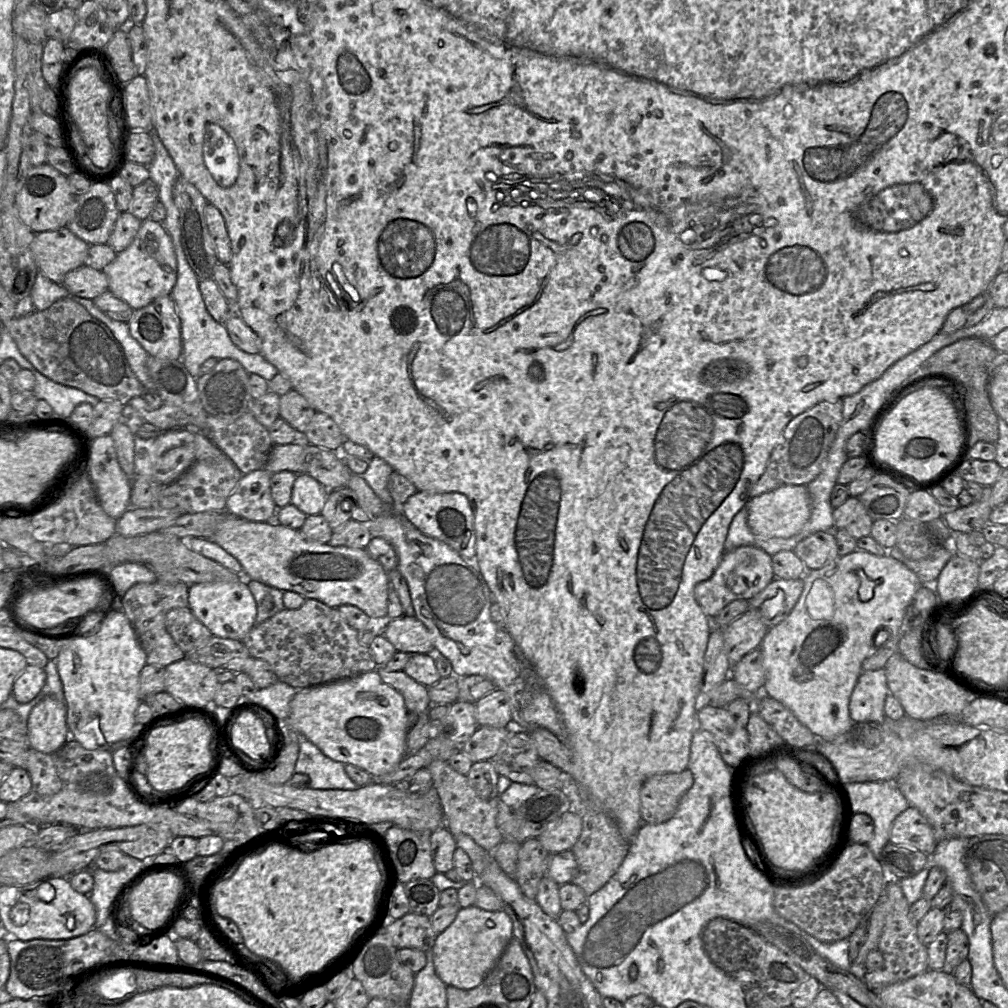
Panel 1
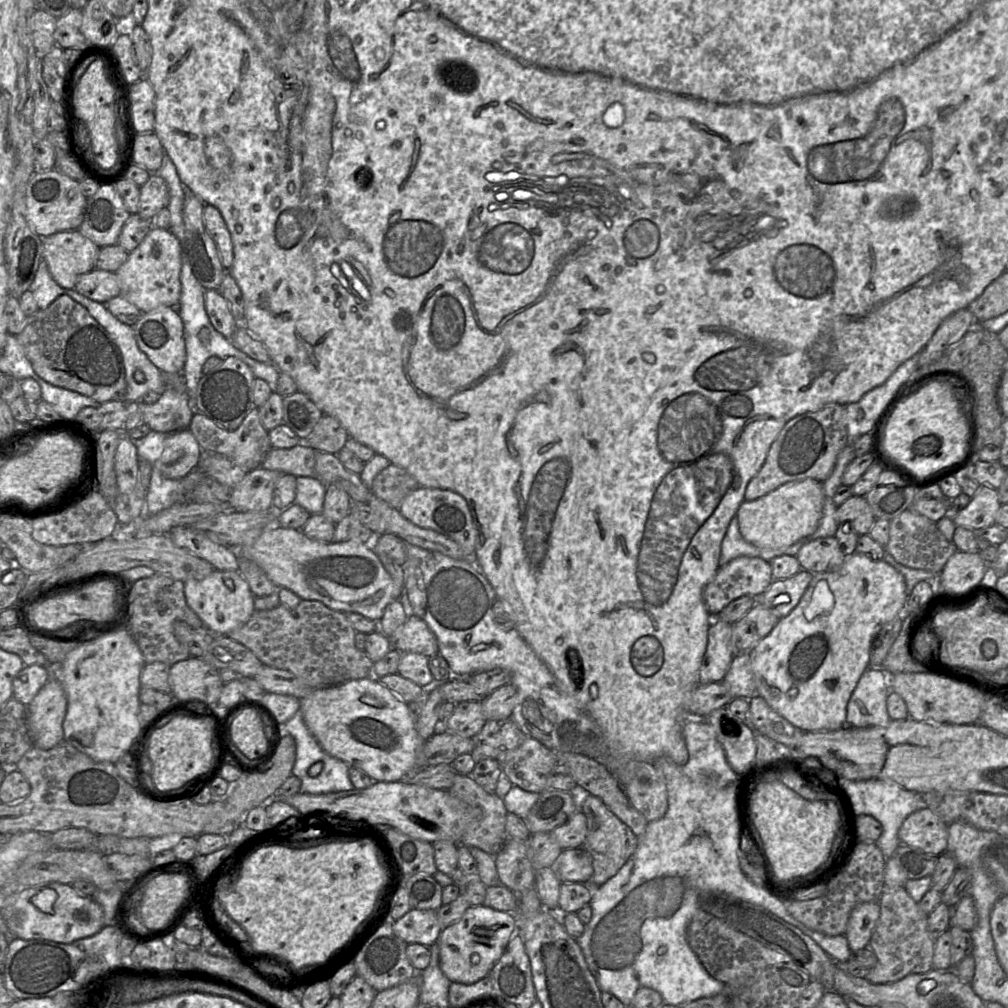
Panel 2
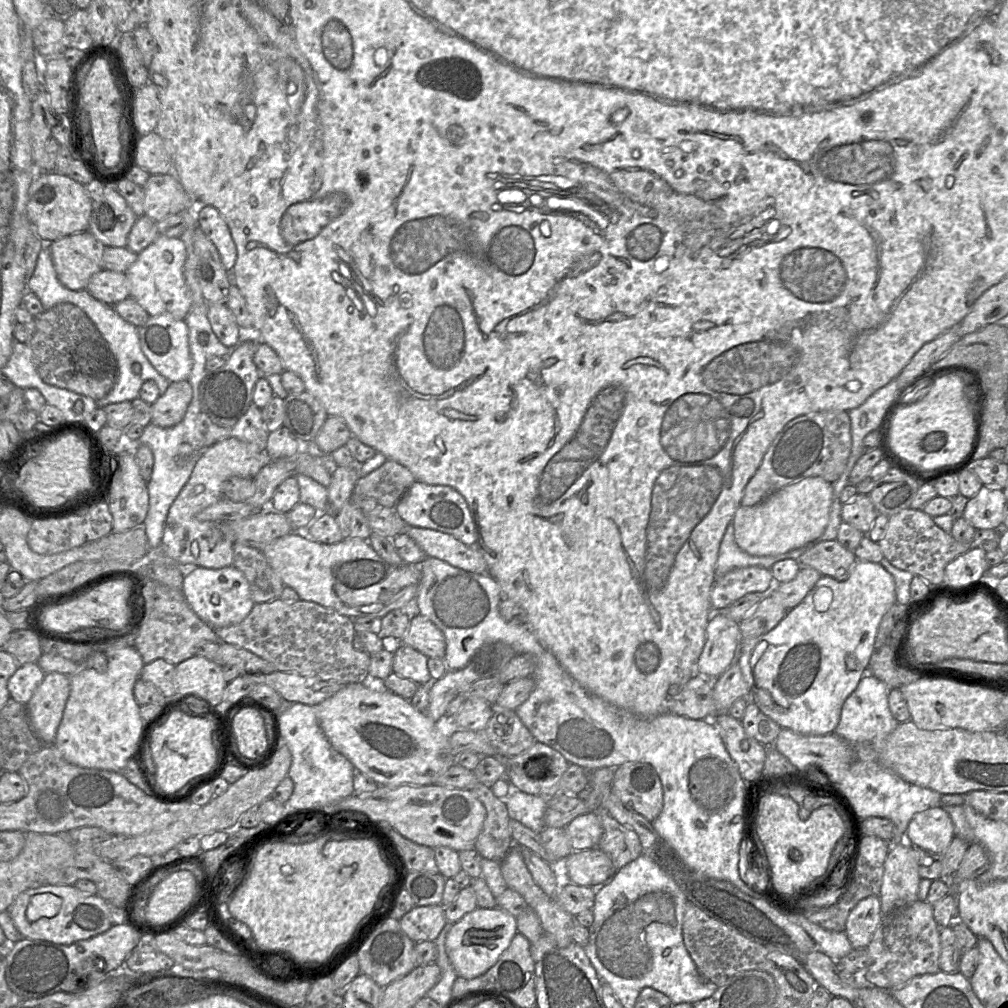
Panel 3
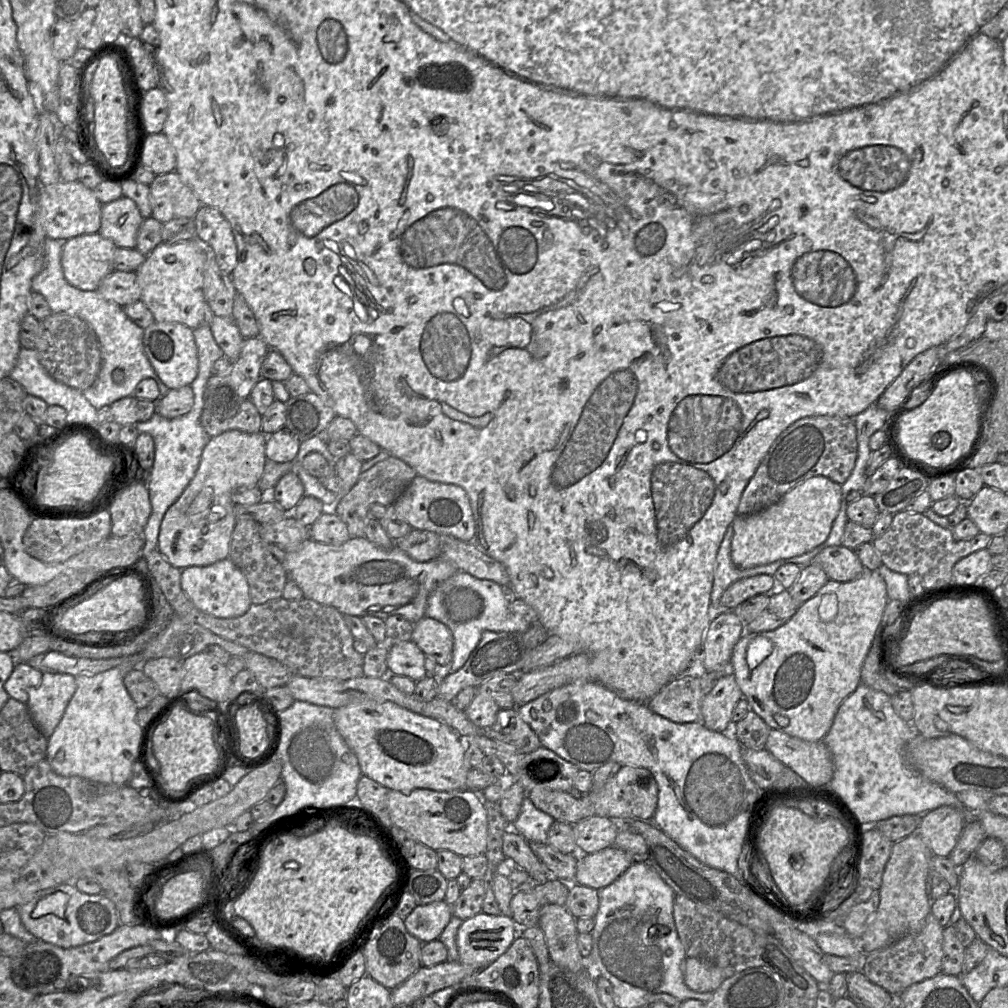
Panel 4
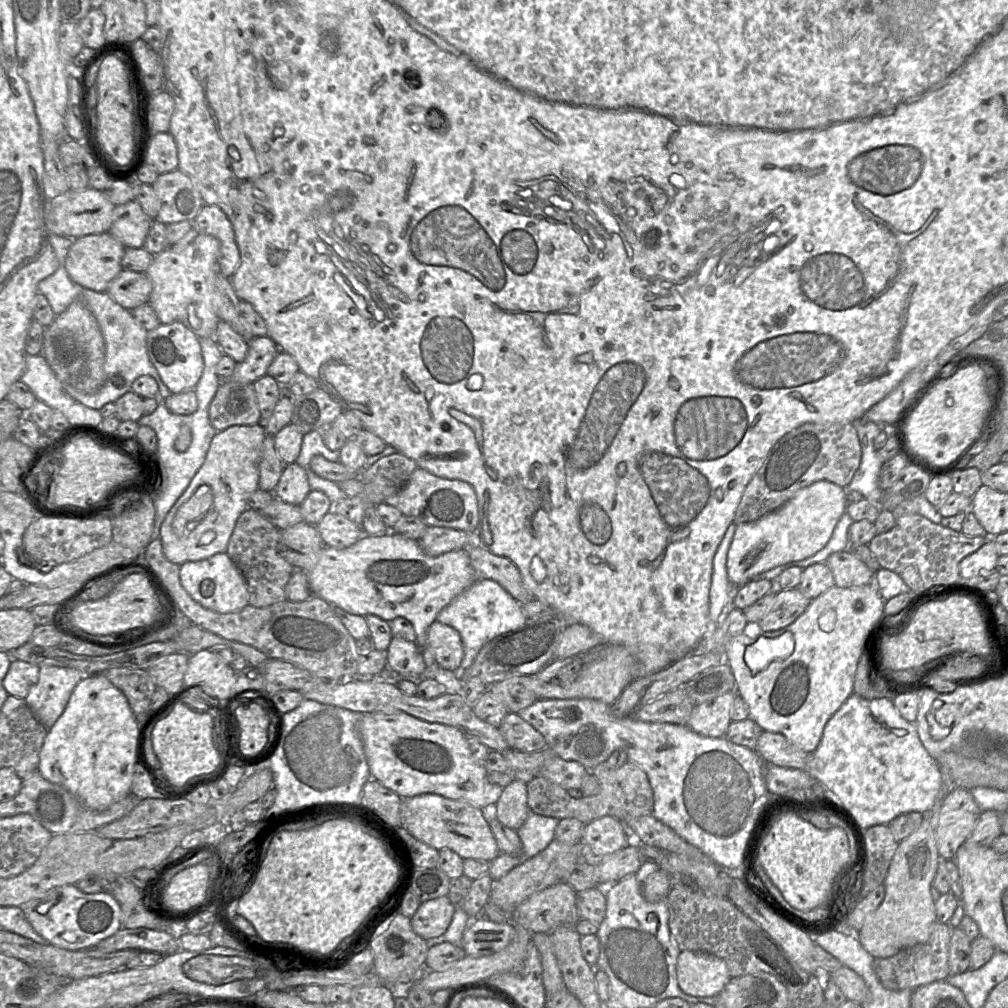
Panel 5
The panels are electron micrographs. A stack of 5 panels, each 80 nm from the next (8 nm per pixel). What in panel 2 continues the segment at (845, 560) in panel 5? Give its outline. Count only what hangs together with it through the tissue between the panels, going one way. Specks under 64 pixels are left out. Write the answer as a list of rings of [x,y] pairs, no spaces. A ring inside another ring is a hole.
[[[835,537],[810,541],[799,550],[795,557],[802,569],[813,574],[837,570],[846,558]]]

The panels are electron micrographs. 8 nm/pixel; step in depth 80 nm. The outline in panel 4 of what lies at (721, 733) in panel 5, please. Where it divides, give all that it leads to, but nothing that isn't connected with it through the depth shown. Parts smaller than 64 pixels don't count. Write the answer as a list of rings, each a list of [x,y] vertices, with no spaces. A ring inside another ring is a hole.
[[[725,674],[701,701],[701,723],[715,732],[729,732],[733,710],[742,697],[733,674]]]

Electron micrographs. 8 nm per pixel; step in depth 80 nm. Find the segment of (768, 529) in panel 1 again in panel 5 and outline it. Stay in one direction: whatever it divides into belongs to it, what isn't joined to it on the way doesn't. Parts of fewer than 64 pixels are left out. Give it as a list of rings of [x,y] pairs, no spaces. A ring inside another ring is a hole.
[[[821,480],[800,489],[776,511],[754,522],[736,525],[735,534],[727,556],[727,576],[729,581],[732,585],[740,587],[772,568],[813,556],[826,546],[838,521],[846,512],[847,505],[845,488]]]

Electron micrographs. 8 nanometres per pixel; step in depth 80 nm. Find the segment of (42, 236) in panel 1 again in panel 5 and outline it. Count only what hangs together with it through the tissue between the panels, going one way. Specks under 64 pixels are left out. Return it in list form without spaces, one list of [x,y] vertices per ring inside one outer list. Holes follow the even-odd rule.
[[[109,232],[73,239],[65,260],[66,271],[70,279],[78,285],[96,292],[106,292],[109,283],[123,270],[121,261],[125,249]]]

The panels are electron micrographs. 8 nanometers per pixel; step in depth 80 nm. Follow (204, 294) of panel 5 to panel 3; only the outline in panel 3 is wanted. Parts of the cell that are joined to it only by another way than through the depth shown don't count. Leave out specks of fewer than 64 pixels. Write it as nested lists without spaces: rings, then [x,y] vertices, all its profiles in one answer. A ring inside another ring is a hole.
[[[159,235],[138,254],[136,261],[125,272],[130,283],[130,297],[150,316],[168,313],[175,319],[184,320],[191,307],[191,296],[184,278],[186,259],[186,245],[181,238]]]

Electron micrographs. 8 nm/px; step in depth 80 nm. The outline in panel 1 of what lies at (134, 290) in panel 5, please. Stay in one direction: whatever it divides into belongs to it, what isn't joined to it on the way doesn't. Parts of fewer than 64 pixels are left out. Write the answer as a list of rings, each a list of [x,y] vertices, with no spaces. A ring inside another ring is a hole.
[[[87,265],[69,271],[62,285],[72,294],[91,300],[109,290],[107,275]]]

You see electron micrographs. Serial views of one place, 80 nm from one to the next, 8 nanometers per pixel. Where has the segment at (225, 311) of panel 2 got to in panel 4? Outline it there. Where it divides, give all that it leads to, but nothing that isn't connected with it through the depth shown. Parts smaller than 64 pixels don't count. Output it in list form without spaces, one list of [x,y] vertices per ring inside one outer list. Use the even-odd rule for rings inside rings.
[[[211,317],[210,328],[217,345],[225,356],[236,361],[241,353],[244,338],[232,317]]]

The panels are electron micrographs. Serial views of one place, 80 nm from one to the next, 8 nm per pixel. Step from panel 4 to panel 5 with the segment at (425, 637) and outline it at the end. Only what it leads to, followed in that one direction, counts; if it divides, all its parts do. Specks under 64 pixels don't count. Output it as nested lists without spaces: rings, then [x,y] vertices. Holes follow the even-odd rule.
[[[436,620],[427,631],[427,642],[436,663],[442,669],[456,671],[460,667],[464,648],[456,629]]]

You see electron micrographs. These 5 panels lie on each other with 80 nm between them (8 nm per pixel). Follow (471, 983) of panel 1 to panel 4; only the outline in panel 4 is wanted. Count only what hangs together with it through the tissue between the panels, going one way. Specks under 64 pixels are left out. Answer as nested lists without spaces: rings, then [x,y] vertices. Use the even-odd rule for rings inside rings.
[[[480,912],[464,920],[458,929],[459,961],[482,969],[504,954],[519,933],[512,917]]]

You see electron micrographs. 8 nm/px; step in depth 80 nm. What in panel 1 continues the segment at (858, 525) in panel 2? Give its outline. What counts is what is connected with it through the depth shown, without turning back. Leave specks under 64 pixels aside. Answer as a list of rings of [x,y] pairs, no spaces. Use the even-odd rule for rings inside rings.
[[[849,497],[833,510],[834,529],[846,530],[855,539],[869,536],[873,524],[864,505],[857,497]]]

